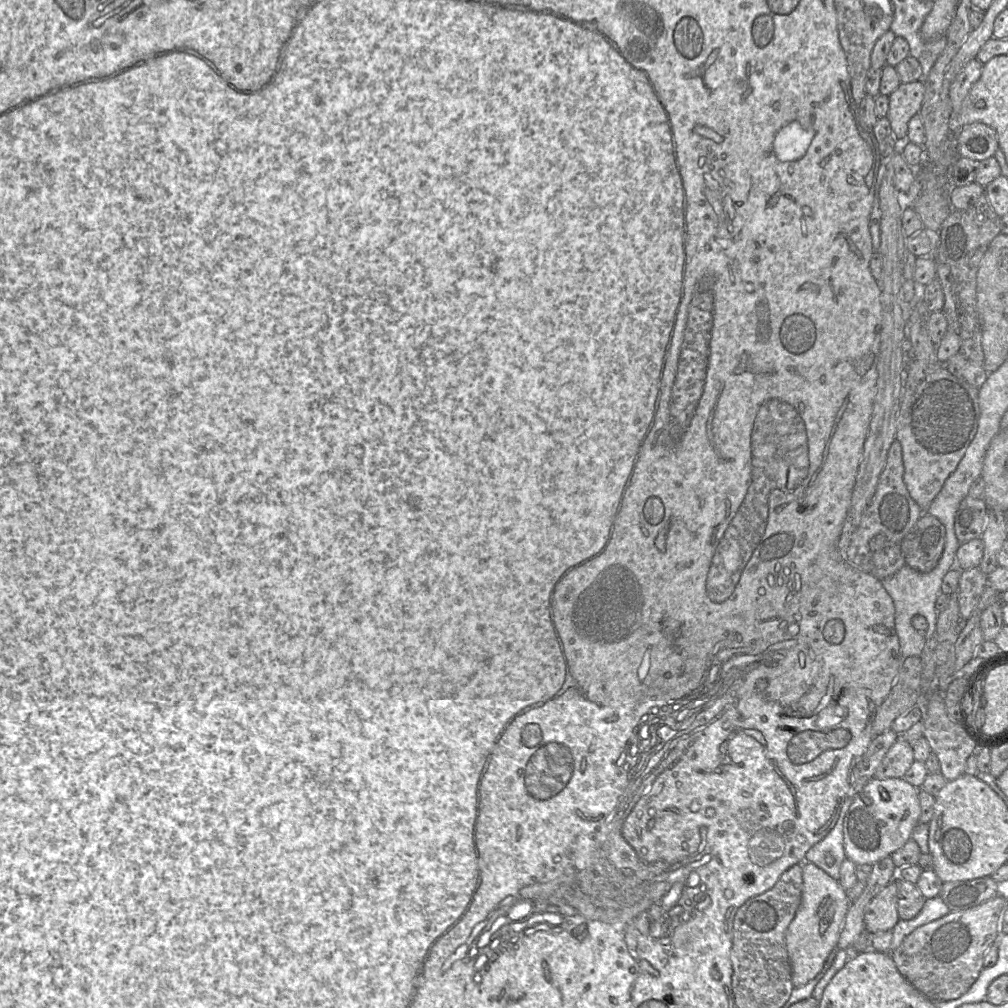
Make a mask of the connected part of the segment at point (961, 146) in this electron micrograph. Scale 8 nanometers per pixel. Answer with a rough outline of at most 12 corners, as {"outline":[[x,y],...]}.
{"outline":[[966,125],[956,136],[960,157],[982,161],[999,149],[996,131]]}

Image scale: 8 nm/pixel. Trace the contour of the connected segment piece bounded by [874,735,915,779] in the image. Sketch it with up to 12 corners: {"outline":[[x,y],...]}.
{"outline":[[899,735],[874,778],[903,778],[914,761]]}

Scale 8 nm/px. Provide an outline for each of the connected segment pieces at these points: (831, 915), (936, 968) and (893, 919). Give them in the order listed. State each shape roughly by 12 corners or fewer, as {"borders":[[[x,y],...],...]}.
{"borders":[[[803,862],[785,935],[794,987],[837,948],[848,909],[839,881]],[[1006,890],[891,952],[933,1002],[959,998],[998,943]],[[896,880],[866,906],[864,928],[892,931],[899,921]]]}

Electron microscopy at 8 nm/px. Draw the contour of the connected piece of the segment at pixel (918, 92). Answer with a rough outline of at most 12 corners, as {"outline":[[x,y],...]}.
{"outline":[[921,80],[900,83],[888,97],[886,118],[907,140],[910,119],[924,98]]}

